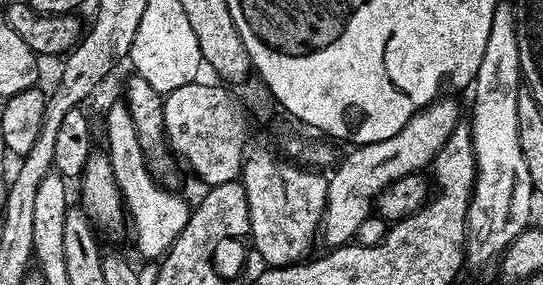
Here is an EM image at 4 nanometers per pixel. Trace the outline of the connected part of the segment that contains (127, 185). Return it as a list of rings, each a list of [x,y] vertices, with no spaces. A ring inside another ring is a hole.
[[[116,101],[108,107],[106,115],[106,139],[109,142],[106,146],[106,154],[110,161],[110,169],[114,169],[114,179],[120,190],[120,195],[124,198],[131,224],[134,223],[136,233],[136,247],[148,261],[156,261],[168,254],[172,247],[172,242],[182,233],[190,214],[190,203],[187,203],[180,195],[175,195],[165,184],[159,182],[152,170],[148,168],[148,157],[142,149],[142,141],[138,141],[138,129],[134,129],[134,117],[130,117],[130,109],[123,101]]]

